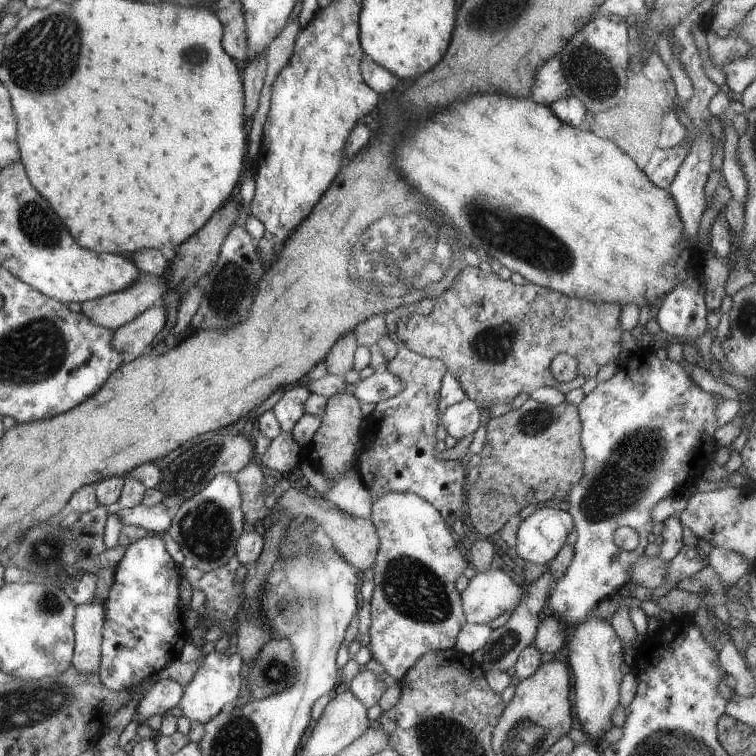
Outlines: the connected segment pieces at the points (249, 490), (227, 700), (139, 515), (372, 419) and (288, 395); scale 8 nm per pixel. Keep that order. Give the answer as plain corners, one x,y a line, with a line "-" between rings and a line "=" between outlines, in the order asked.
254,461
233,474
239,486
240,510
244,524
249,529
260,529
263,518
271,514
264,506
262,494
267,486
264,483
262,469
262,466
=
212,651
207,654
201,660
201,664
197,666
195,676
189,680
189,684
182,690
181,699
177,704
181,714
190,722
201,724
205,724
213,716
217,716
223,708
227,707
239,695
242,682
241,668
242,660
236,653
226,655
=
160,503
149,507
139,504
129,509
120,508
115,515
121,525
141,527
147,531
147,534
160,536
169,528
172,519
172,514
=
423,298
417,304
399,306
383,315
387,335
397,346
397,355
393,361
384,362
380,369
391,372
403,384
403,390
387,400
377,402
373,412
365,418
366,427
361,437
363,444
357,452
355,468
371,496
371,502
385,496
385,492
413,494
431,504
443,521
451,527
455,520
462,518
467,467
465,462
436,458
435,428
439,424
437,400
440,382
447,367
438,359
429,359
412,352
395,334
395,324
399,318
414,314
427,316
431,308
432,300
=
295,386
281,394
281,398
275,402
272,408
281,432
292,432
297,420
305,414
303,404
309,396
310,393
301,386

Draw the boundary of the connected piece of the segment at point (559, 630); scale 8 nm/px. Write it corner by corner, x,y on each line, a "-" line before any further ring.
544,616
537,626
537,632
530,646
537,648
541,653
562,654
568,630
555,616

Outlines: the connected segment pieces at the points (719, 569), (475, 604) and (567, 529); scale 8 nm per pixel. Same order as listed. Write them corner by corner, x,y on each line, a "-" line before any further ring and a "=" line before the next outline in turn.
713,546
709,554
709,565
713,572
717,574
717,579
721,582
721,591
725,586
736,584
739,578
743,578
749,571
745,556
740,556
737,552
=
487,568
487,572
475,573
475,576
463,588
463,592
459,594
466,623
486,625
505,611
512,613
516,604
521,602
523,590
511,580
509,572
497,568
=
545,506
521,521
515,554
529,564
549,563
566,544
574,523
569,512

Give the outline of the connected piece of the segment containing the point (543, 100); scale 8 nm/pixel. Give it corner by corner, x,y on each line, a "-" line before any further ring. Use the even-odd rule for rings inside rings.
551,58
541,68
537,68
529,90
529,98
533,102
549,107
554,101
571,96
568,81
561,72
557,58

